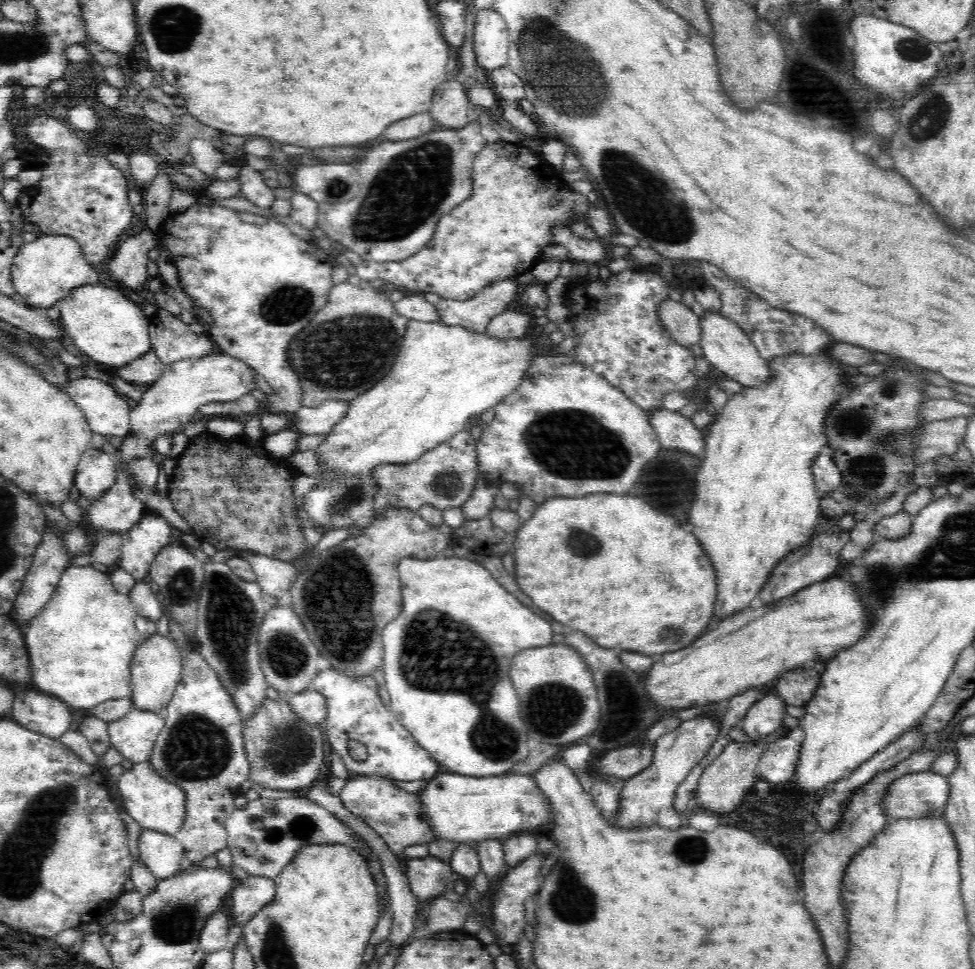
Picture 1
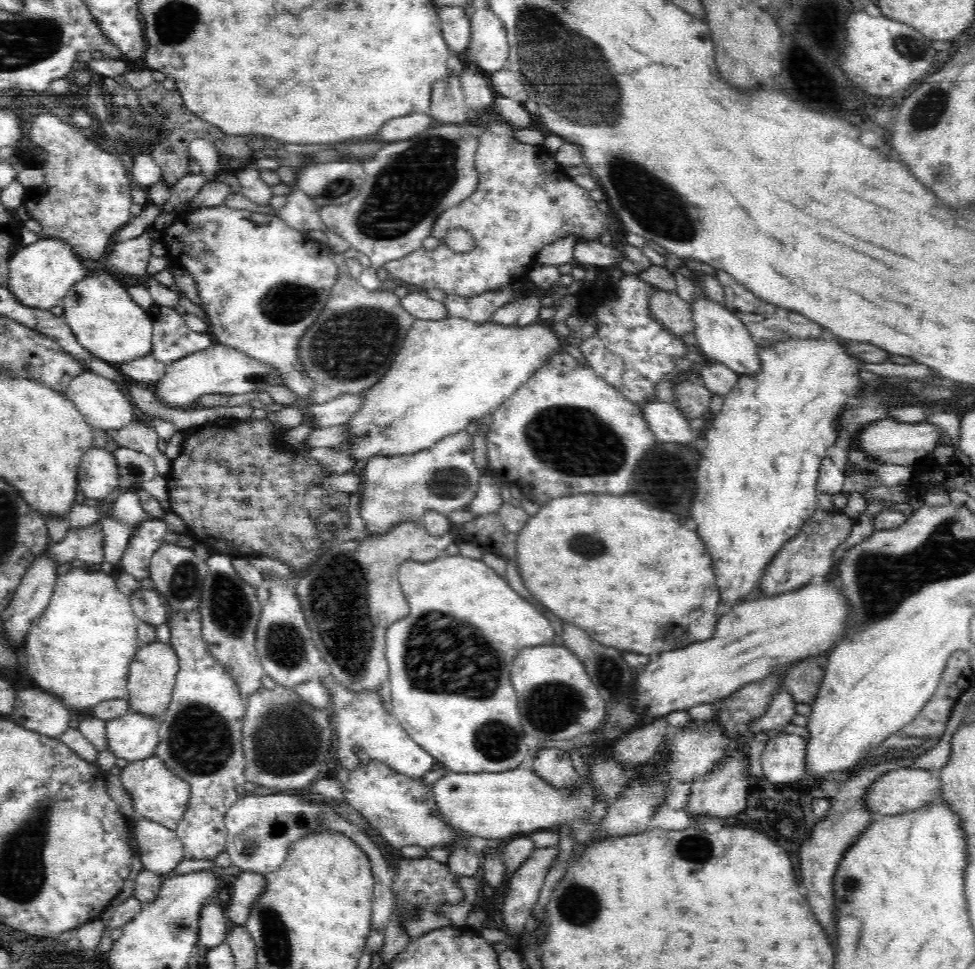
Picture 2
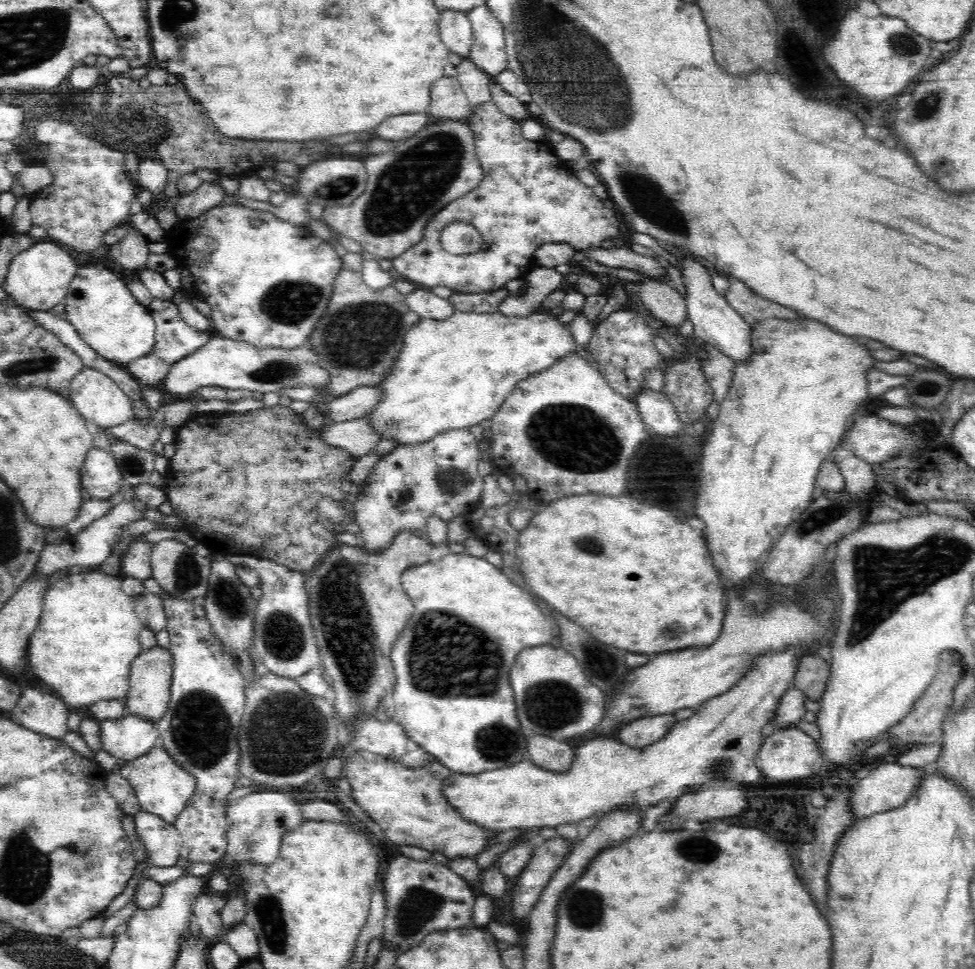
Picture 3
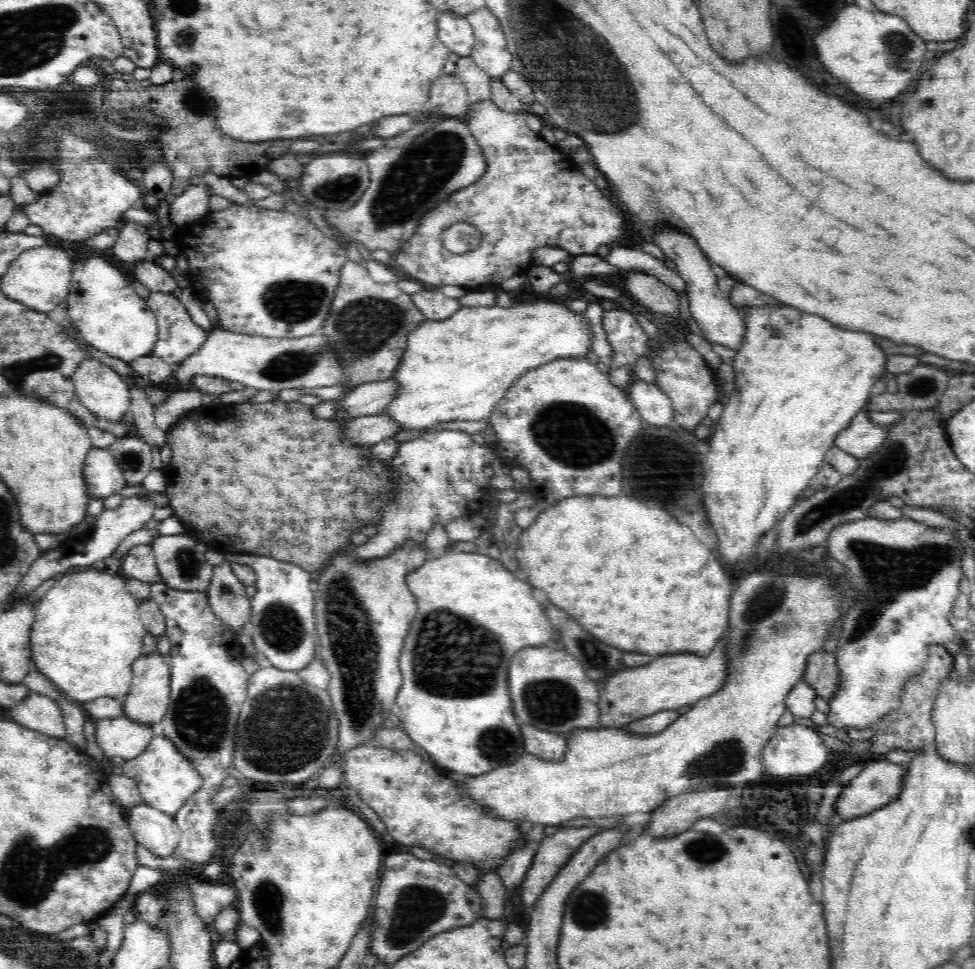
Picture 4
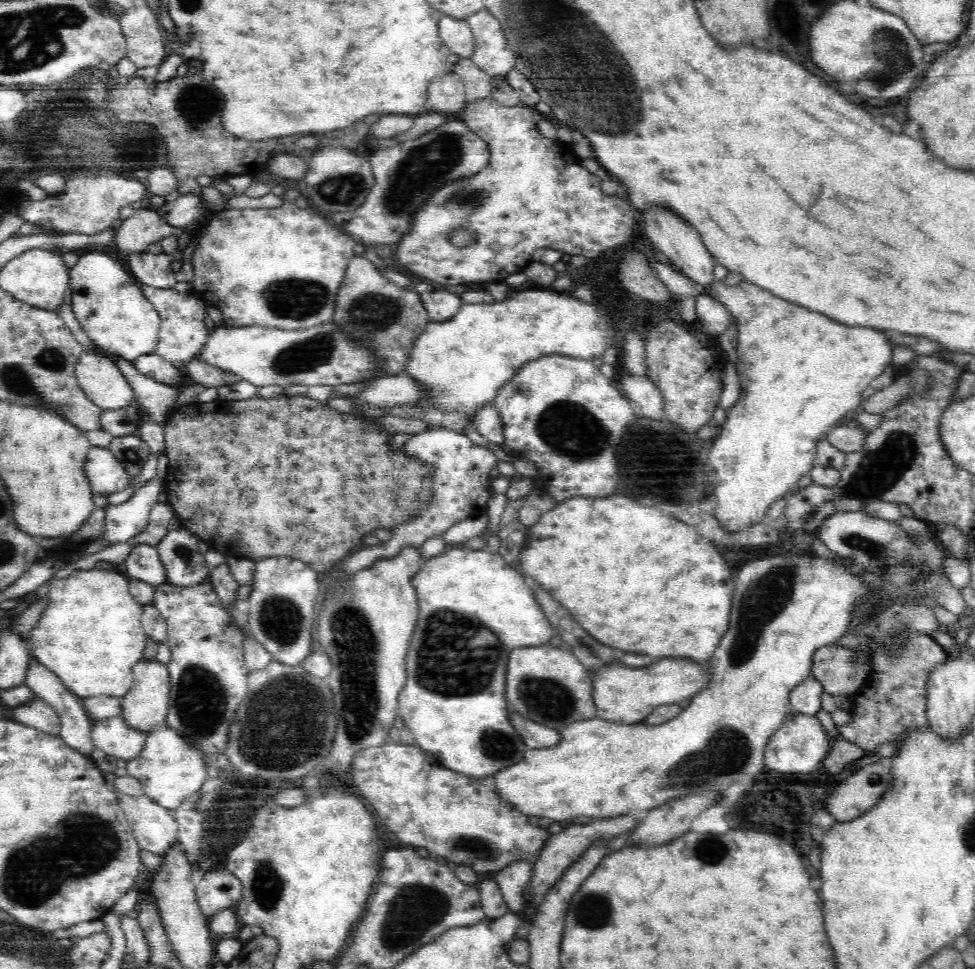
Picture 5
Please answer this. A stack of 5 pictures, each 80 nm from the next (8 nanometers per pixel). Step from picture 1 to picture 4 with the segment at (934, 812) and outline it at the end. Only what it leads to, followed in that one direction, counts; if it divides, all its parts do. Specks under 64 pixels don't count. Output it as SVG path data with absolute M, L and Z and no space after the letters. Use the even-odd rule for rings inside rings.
M867 760L865 768L843 788L834 804L838 821L850 821L886 806L891 799L898 795L904 771L903 766L888 760Z

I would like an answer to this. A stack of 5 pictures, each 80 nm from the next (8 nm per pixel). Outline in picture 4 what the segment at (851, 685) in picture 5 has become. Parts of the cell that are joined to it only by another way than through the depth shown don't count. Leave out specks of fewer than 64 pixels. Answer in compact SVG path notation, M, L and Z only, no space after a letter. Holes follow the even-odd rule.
M820 650L810 654L805 672L804 683L814 686L820 698L831 698L843 688L845 680L836 653Z

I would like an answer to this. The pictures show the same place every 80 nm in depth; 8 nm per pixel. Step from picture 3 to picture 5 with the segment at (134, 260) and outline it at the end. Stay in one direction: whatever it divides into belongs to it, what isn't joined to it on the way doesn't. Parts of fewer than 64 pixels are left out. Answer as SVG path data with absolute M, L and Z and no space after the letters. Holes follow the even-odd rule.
M153 207L136 210L130 218L121 220L115 231L118 252L127 255L146 253L149 244L162 238L180 237L183 232L165 222Z

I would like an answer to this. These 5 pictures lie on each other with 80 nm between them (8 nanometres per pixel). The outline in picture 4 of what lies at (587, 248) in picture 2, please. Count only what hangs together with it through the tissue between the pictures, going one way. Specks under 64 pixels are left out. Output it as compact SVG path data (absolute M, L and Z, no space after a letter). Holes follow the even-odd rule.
M614 247L606 256L606 262L618 267L620 273L636 270L646 272L648 275L654 275L676 292L687 290L684 280L676 271L668 269L664 261L654 258L641 248Z

